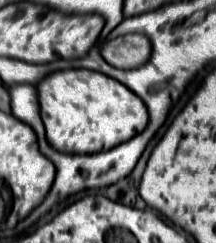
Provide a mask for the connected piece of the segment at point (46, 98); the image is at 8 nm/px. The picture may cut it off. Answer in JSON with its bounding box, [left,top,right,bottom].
[38,70,148,154]

